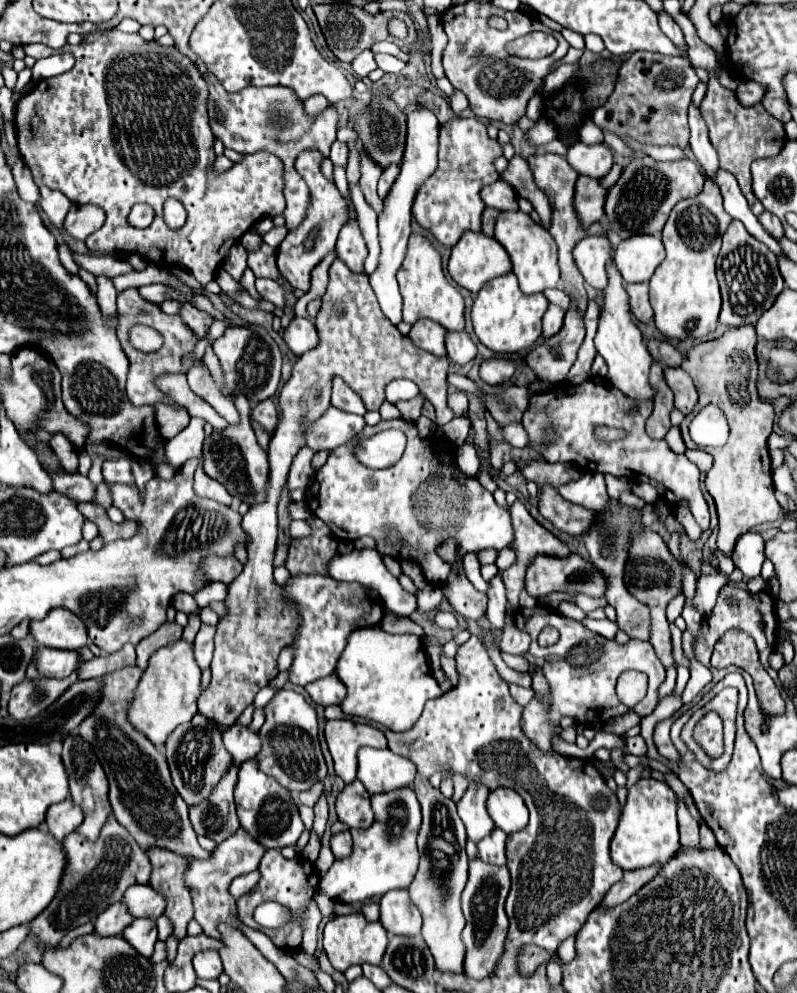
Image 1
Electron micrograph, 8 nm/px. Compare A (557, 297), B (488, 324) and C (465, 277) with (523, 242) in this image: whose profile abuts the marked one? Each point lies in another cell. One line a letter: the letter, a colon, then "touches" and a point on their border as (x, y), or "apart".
A: touches (550, 288)
B: touches (520, 288)
C: touches (505, 250)

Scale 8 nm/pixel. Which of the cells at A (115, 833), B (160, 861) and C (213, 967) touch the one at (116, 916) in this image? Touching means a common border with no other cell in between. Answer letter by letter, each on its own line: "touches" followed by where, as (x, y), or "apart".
A: touches (106, 908)
B: apart
C: apart

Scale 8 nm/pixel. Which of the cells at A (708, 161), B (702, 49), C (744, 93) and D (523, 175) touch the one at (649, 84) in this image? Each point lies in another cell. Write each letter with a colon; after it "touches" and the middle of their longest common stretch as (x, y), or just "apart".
A: touches (688, 126)
B: touches (690, 61)
C: apart
D: apart

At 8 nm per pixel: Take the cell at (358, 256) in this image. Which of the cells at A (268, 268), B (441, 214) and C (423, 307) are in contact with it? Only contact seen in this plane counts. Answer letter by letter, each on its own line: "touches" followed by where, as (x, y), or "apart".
A: apart
B: apart
C: apart

